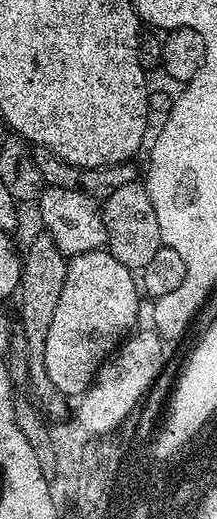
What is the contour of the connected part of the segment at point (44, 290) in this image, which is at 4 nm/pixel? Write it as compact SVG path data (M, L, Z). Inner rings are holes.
M40 234L28 246L27 252L25 248L22 262L23 278L17 289L17 301L19 300L19 320L23 323L20 324L21 330L25 334L29 354L30 387L35 388L34 399L38 401L42 411L48 417L63 418L66 412L68 415L69 404L64 396L55 389L53 382L49 382L49 374L45 374L45 338L49 334L49 325L53 323L53 314L57 314L57 301L61 299L61 290L65 290L68 257L64 256L51 236Z

